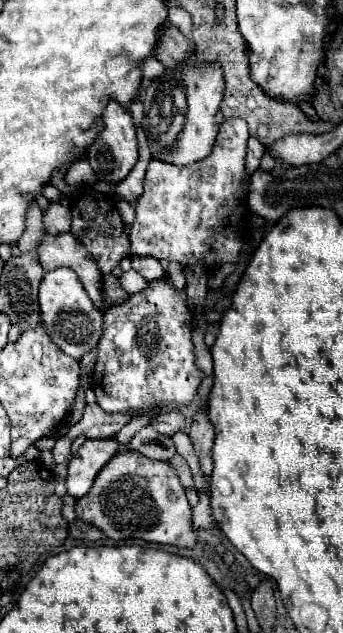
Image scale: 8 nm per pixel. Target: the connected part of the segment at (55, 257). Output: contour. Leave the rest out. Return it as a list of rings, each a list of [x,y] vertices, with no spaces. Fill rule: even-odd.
[[[72,233],[62,235],[44,235],[42,245],[38,247],[40,263],[44,271],[54,271],[58,267],[70,267],[78,273],[84,289],[88,291],[92,303],[98,309],[104,309],[102,295],[102,271],[96,259],[86,251],[80,239]]]

